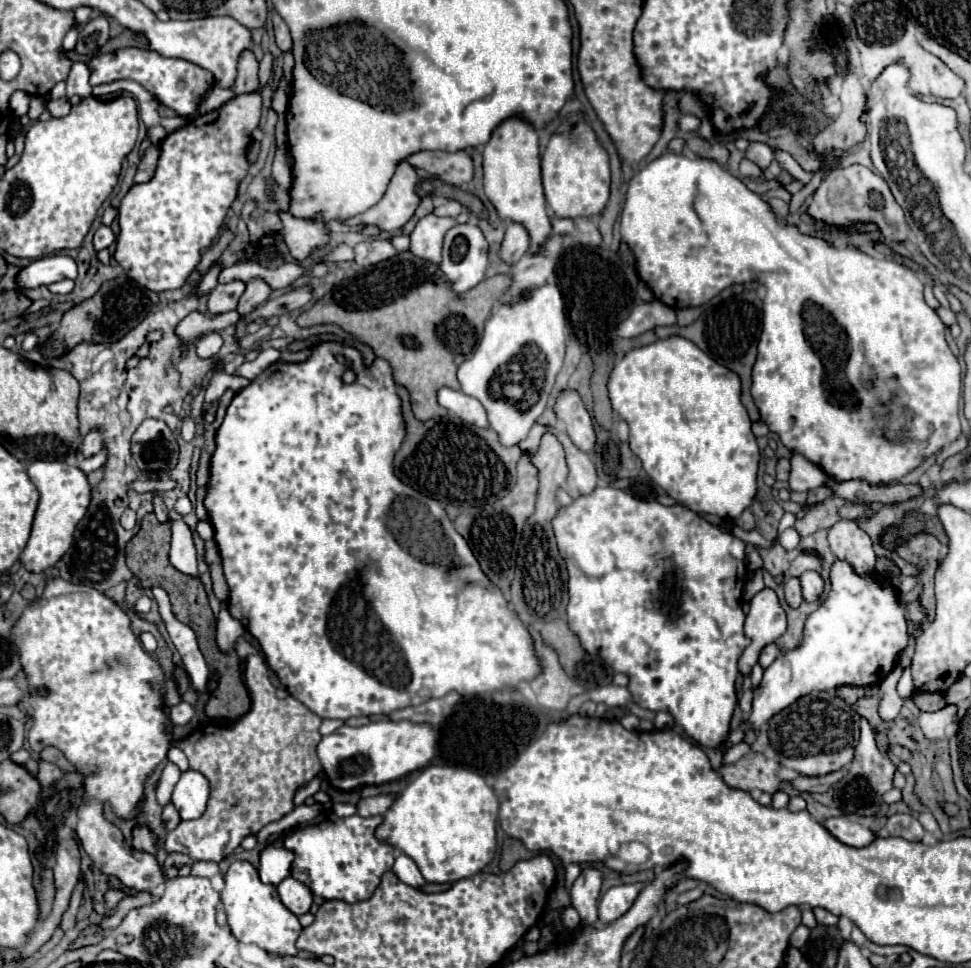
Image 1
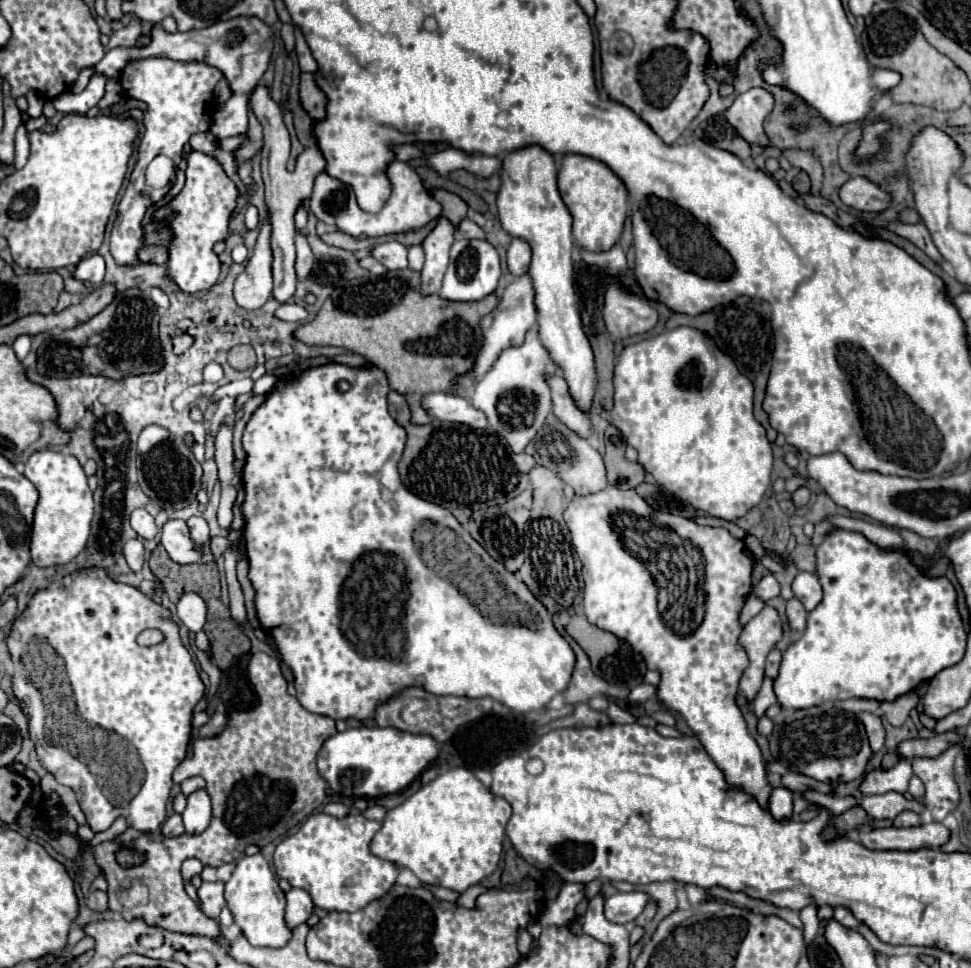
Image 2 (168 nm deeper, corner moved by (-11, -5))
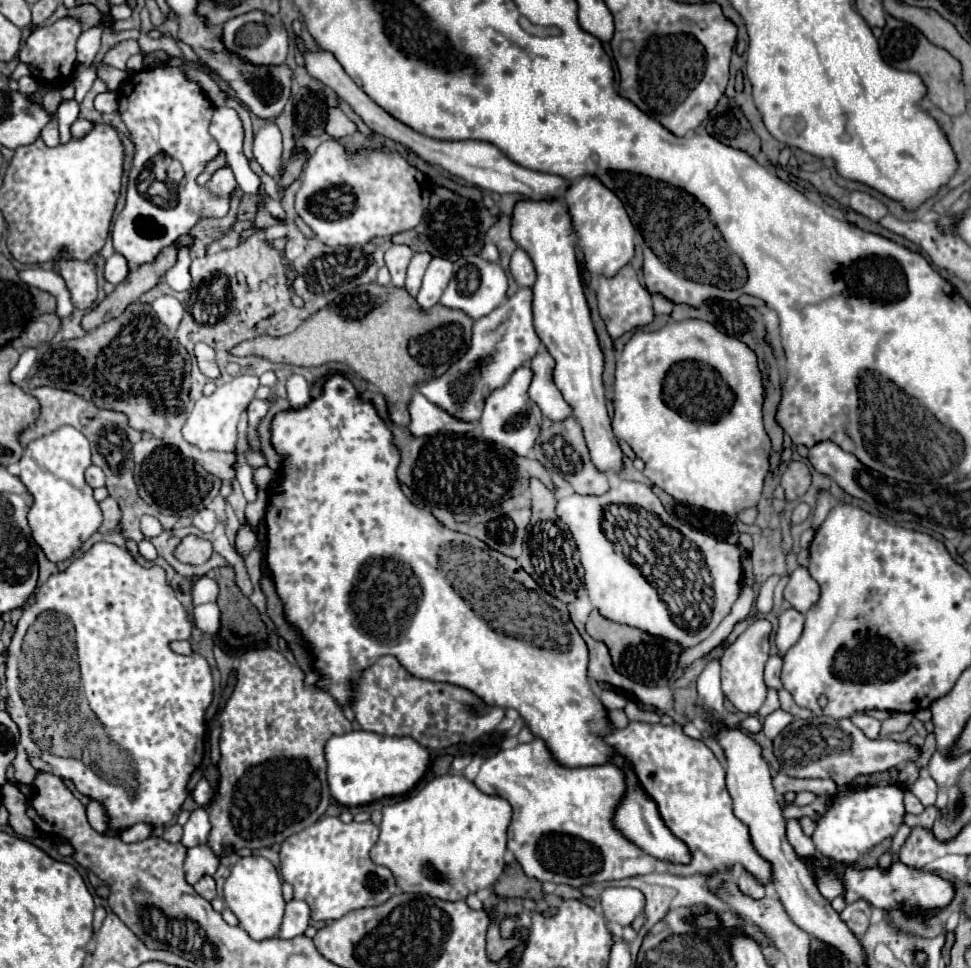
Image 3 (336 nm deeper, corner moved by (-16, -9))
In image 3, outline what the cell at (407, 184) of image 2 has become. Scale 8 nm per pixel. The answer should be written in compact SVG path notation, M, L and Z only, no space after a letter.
M324 141L302 171L302 185L294 199L296 215L308 223L326 245L364 245L374 237L390 237L420 223L430 201L426 177L398 151L360 149L348 153L336 141Z

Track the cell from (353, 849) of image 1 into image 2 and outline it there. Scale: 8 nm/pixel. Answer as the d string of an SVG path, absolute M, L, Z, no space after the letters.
M315 813L311 815L293 835L289 835L287 839L283 839L273 855L273 865L275 865L275 873L281 879L287 879L293 887L305 889L313 903L321 909L327 911L359 911L365 905L369 905L375 899L381 899L393 885L395 879L399 875L399 867L395 867L395 863L379 859L377 855L373 855L369 851L369 843L373 839L373 835L379 831L381 823L379 821L371 821L365 819L363 815L347 815L347 817L331 817L325 813Z

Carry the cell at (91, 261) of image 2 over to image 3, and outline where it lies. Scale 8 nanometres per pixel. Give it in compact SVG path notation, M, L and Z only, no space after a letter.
M114 253L108 261L106 261L106 269L104 269L104 277L106 281L118 285L122 283L130 273L130 267L128 267L128 261L124 259L124 255L120 253Z

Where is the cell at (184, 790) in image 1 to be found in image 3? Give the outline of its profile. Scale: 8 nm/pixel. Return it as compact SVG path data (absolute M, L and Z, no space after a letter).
M200 807L200 809L190 813L190 819L184 825L184 835L182 835L180 843L184 847L196 847L196 845L208 841L208 833L210 833L208 811L204 807Z

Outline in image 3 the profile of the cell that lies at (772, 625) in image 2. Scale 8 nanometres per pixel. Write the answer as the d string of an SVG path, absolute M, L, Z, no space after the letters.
M756 619L748 629L724 651L720 665L722 665L722 691L726 699L746 715L756 715L758 709L762 707L766 699L766 685L762 679L764 665L768 661L768 651L770 651L770 631L772 625L766 619Z

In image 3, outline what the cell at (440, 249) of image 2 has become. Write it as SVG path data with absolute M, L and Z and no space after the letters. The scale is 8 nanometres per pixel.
M434 257L426 269L420 293L418 293L418 303L424 309L430 309L436 305L444 293L444 287L452 279L452 263L442 257Z

